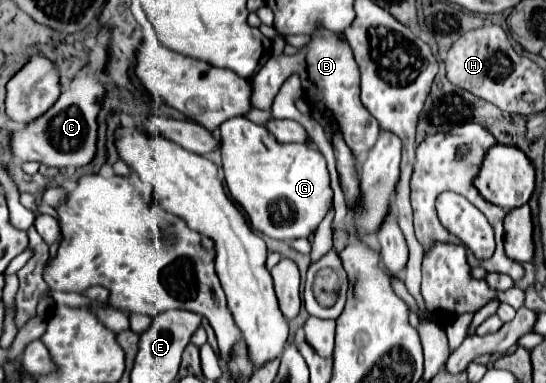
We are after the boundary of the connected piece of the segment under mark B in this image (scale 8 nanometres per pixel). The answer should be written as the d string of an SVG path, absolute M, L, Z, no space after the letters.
M320 28L310 34L310 42L304 44L296 56L270 58L264 64L264 68L250 80L252 82L252 96L250 96L252 106L260 108L260 110L270 110L276 92L284 84L284 80L290 78L292 74L300 76L304 98L310 104L310 112L312 112L314 120L324 128L326 136L328 138L332 136L332 128L330 128L328 120L324 120L324 112L330 114L332 120L336 120L338 130L340 130L346 146L352 150L354 158L364 156L364 152L374 146L380 126L378 126L376 118L360 102L360 70L358 70L358 64L352 56L348 42L342 40L338 32Z

